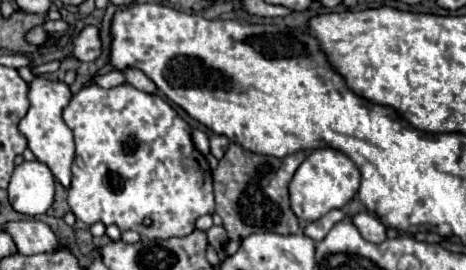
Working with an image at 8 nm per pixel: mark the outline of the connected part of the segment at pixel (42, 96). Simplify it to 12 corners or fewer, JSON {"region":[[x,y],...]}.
{"region":[[36,76],[18,128],[62,186],[70,186],[72,130],[62,110],[72,92]]}

